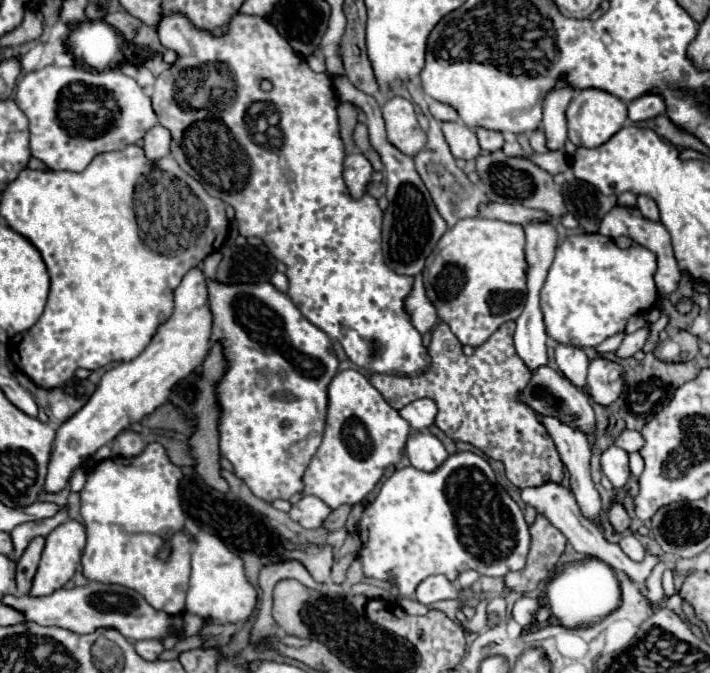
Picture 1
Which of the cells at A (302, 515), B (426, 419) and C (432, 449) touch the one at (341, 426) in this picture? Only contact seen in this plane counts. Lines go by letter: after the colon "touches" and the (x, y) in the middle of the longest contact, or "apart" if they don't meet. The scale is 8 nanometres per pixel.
A: touches (320, 499)
B: touches (405, 419)
C: touches (406, 442)

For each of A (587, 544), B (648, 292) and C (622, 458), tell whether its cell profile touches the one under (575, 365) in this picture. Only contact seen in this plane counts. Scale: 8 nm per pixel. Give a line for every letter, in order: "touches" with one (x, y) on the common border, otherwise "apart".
A: apart
B: touches (569, 345)
C: apart

